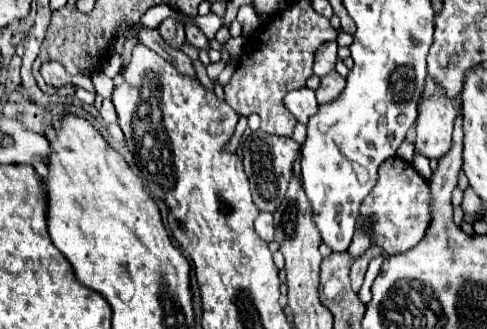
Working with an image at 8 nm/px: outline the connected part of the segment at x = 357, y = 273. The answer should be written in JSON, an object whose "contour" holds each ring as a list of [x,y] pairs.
{"contour":[[[370,248],[370,252],[366,252],[364,256],[360,256],[354,264],[352,264],[352,290],[358,292],[360,286],[362,286],[362,280],[364,280],[364,274],[366,274],[366,268],[368,268],[368,262],[370,258],[382,254],[382,248]]]}

